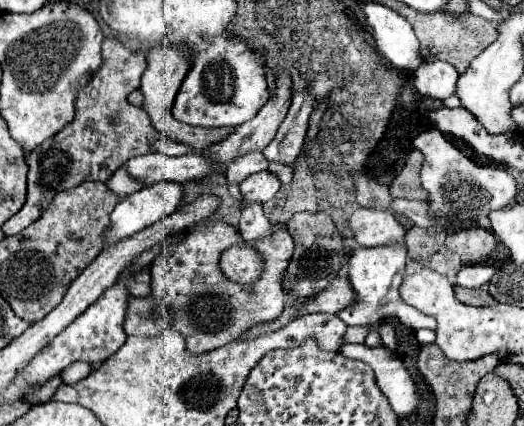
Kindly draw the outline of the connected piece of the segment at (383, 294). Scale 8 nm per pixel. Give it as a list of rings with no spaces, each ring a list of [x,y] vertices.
[[[387,245],[387,247],[355,247],[349,257],[349,283],[353,287],[355,299],[349,307],[337,313],[347,325],[371,325],[379,323],[387,317],[397,317],[403,325],[413,329],[437,329],[433,317],[425,317],[417,313],[411,305],[407,305],[399,295],[399,285],[405,275],[405,259],[407,247],[405,245]]]

